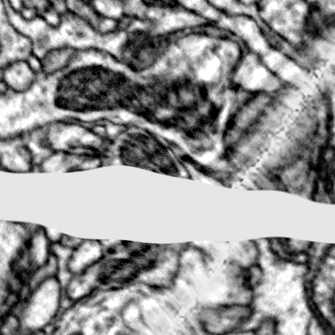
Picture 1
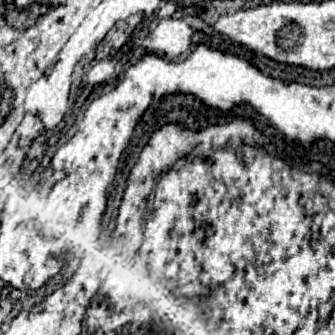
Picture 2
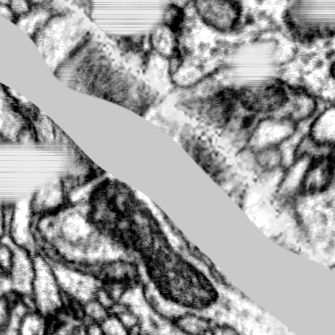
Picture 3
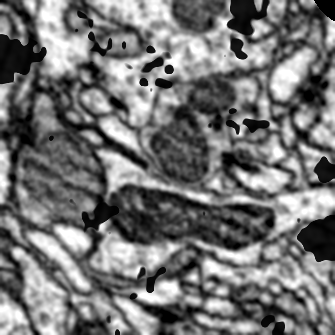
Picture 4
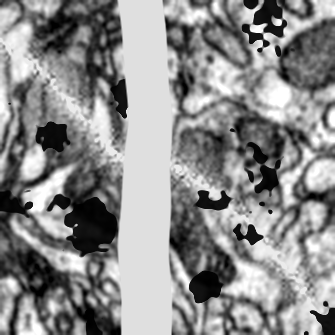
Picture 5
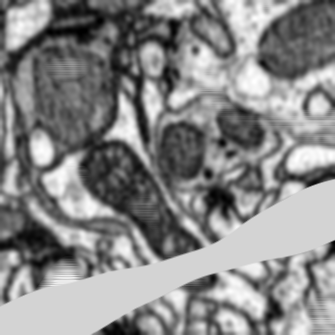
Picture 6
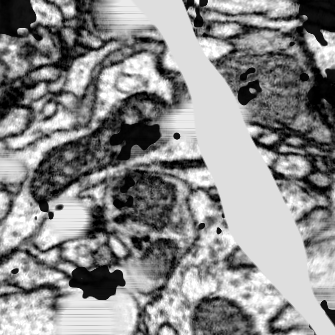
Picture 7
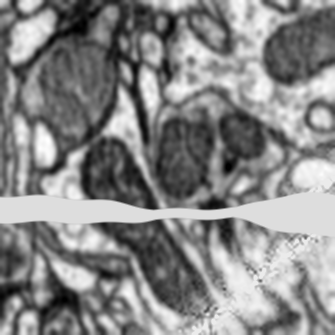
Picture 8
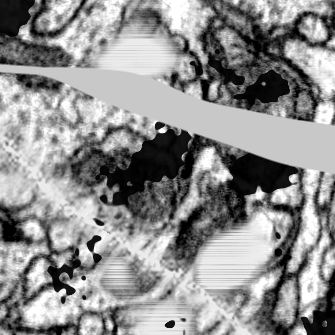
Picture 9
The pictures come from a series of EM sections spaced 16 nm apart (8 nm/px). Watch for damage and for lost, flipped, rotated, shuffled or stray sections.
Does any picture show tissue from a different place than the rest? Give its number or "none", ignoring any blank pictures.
2

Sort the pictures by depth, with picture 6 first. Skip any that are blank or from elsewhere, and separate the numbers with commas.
6, 5, 7, 8, 4, 3, 1, 9

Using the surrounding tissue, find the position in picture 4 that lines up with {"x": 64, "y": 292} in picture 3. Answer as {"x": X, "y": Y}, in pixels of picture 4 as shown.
{"x": 155, "y": 308}

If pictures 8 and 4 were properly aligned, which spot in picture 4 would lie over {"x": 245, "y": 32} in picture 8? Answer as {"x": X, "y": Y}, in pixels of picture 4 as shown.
{"x": 149, "y": 20}

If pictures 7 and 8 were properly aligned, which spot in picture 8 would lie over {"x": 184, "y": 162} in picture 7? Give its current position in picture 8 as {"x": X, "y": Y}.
{"x": 139, "y": 114}

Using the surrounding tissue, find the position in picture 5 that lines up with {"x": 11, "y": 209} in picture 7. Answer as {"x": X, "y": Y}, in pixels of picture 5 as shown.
{"x": 246, "y": 298}

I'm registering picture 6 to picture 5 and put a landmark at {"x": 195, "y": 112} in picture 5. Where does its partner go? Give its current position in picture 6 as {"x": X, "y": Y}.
{"x": 179, "y": 108}

